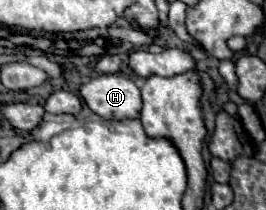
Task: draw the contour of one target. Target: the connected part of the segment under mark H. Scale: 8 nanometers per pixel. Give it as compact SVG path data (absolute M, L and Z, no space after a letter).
M100 74L80 86L88 108L106 120L138 118L142 110L140 88L122 74Z

